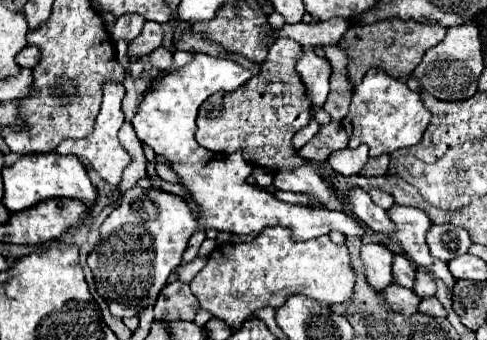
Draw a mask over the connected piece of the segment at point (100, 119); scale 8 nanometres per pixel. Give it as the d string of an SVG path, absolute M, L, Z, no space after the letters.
M105 84L103 86L103 104L101 104L101 110L99 110L99 116L97 116L97 122L95 122L95 130L93 134L89 134L87 138L81 138L81 140L63 140L59 146L57 146L57 152L59 154L75 154L79 158L85 158L93 170L103 178L107 180L111 186L117 186L121 182L121 174L123 174L123 168L129 164L129 154L123 150L123 146L119 144L117 140L117 132L123 124L123 112L121 112L121 100L125 96L125 88L123 84Z

